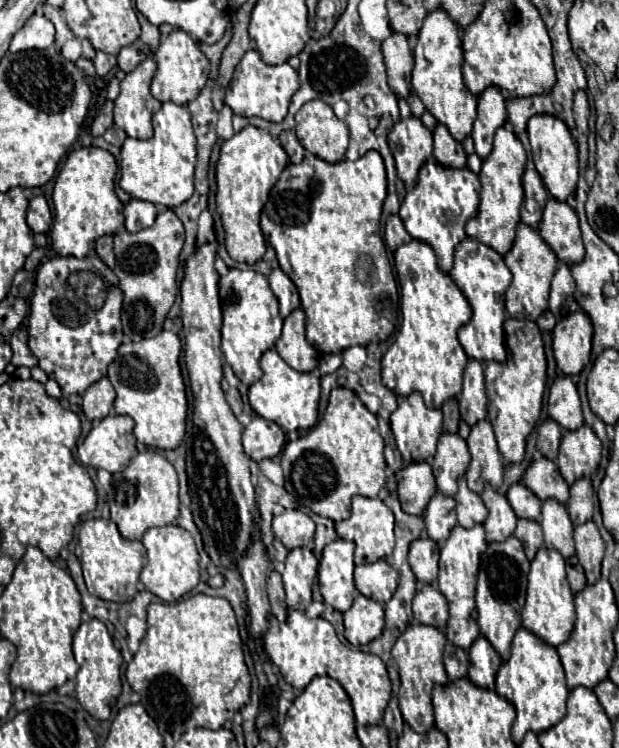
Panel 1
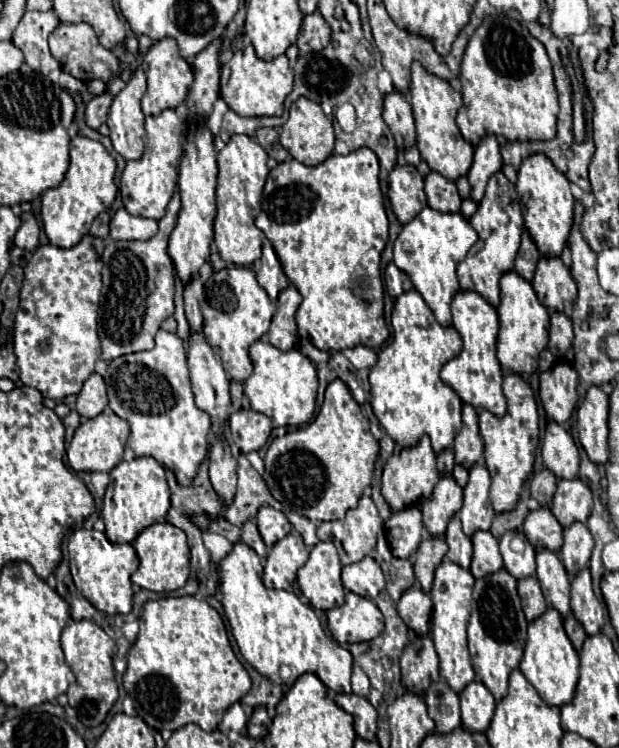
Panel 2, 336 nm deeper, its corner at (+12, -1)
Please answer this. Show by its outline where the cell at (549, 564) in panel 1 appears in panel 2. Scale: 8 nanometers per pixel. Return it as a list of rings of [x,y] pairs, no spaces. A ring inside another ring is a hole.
[[[548,609],[542,617],[538,617],[532,625],[528,625],[528,641],[524,649],[524,657],[520,661],[522,675],[534,685],[538,695],[544,699],[546,705],[562,707],[572,701],[576,685],[578,685],[578,651],[570,643],[568,635],[564,633],[562,619],[558,611]]]

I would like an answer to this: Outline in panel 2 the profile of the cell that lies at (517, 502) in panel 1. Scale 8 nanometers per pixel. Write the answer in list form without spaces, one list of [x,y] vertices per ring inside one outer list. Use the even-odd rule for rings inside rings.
[[[508,531],[500,539],[500,553],[502,553],[502,559],[504,559],[504,569],[508,573],[512,573],[512,577],[524,579],[524,577],[534,577],[536,575],[534,547],[530,545],[530,541],[520,537],[518,533]],[[514,539],[518,543],[514,543]]]

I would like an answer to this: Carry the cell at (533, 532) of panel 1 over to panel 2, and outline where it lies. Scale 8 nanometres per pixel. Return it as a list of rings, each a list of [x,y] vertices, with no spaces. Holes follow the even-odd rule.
[[[536,577],[518,581],[518,593],[520,593],[524,615],[528,623],[532,623],[536,617],[540,617],[546,611],[546,601],[544,601],[544,595],[542,595],[542,589]]]

